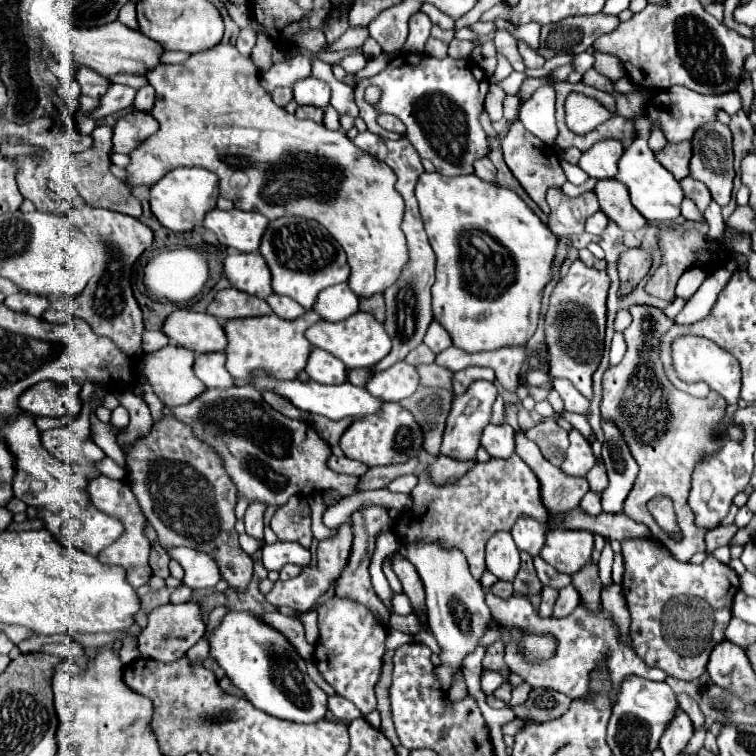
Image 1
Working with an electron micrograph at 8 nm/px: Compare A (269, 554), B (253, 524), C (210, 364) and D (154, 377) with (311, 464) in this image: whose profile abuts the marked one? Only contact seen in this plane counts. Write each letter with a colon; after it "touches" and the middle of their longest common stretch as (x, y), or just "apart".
A: apart
B: touches (259, 501)
C: touches (220, 388)
D: touches (190, 400)

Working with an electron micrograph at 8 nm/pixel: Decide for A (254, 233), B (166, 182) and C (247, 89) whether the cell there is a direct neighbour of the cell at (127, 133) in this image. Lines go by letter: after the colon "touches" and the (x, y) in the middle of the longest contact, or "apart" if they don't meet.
A: apart
B: apart
C: touches (151, 135)

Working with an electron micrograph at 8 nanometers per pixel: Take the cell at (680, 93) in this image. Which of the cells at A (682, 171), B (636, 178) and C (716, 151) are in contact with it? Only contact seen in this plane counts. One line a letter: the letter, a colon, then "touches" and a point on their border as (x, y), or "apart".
A: touches (679, 141)
B: touches (647, 115)
C: touches (702, 126)

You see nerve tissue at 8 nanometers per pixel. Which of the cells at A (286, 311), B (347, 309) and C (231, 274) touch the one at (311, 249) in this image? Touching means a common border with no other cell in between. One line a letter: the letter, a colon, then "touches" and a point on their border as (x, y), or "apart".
A: touches (292, 299)
B: touches (326, 288)
C: touches (268, 267)

